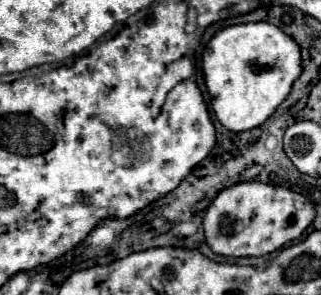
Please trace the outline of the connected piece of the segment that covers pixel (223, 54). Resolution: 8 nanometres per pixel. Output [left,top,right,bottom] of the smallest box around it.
[201,23,301,131]

